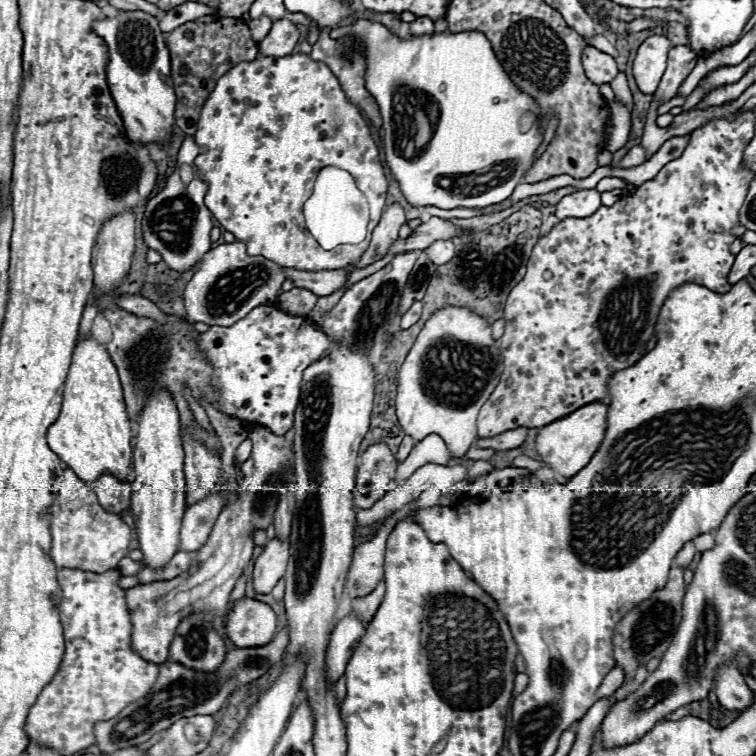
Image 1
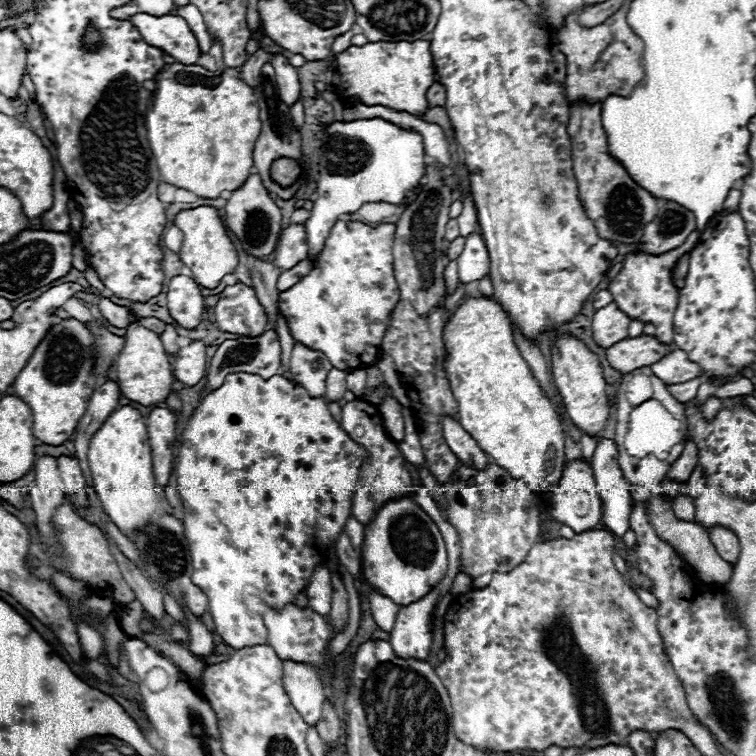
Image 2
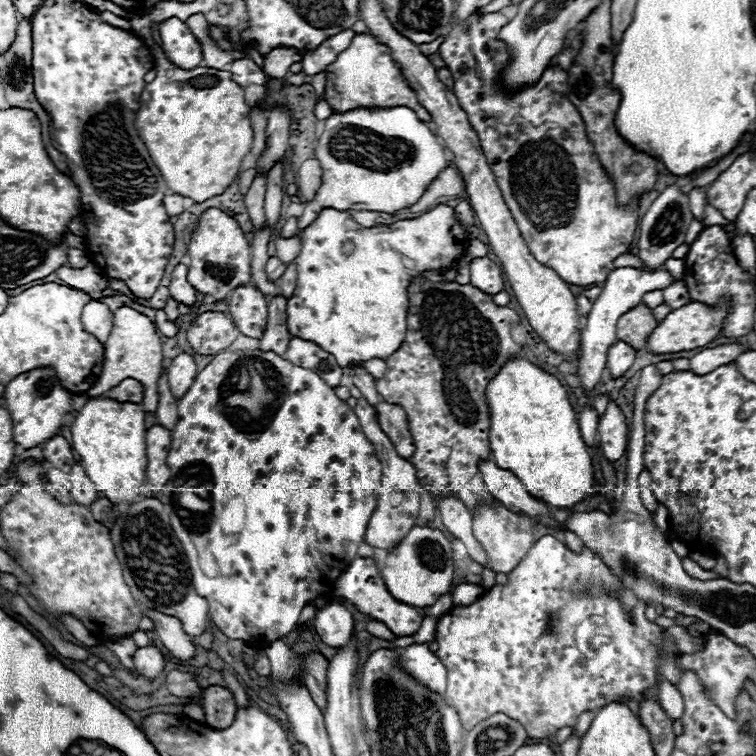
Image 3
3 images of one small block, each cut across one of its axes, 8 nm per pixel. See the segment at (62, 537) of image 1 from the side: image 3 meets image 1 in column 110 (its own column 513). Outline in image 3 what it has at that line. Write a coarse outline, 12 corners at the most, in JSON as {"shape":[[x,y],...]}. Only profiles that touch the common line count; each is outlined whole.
{"shape":[[502,504],[480,506],[472,530],[508,574],[534,544],[532,520]]}

